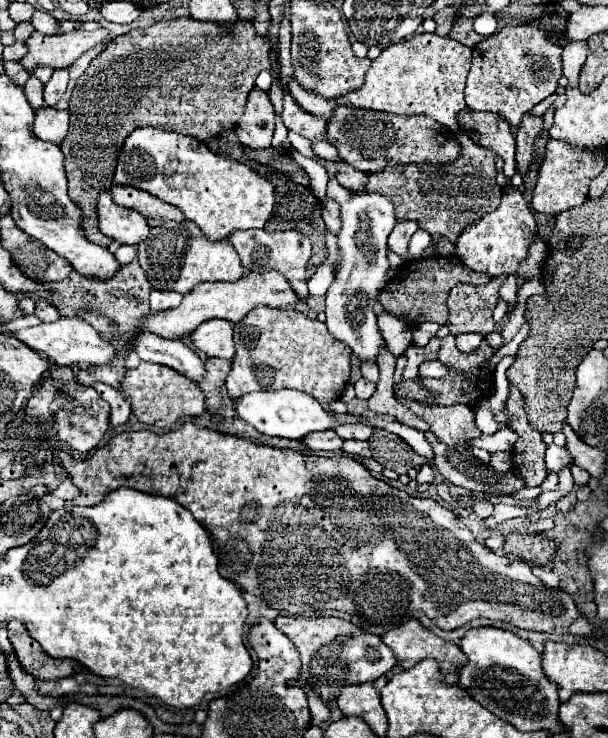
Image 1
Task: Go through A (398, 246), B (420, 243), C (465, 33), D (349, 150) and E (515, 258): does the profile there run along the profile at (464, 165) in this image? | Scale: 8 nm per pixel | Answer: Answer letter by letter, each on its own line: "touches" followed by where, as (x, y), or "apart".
A: touches (410, 220)
B: touches (428, 233)
C: apart
D: touches (425, 164)
E: touches (481, 217)

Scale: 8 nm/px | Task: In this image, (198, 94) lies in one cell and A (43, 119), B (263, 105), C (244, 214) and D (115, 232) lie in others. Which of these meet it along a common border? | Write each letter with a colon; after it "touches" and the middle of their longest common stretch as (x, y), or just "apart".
A: touches (68, 126)
B: touches (244, 107)
C: touches (152, 127)
D: touches (97, 217)

